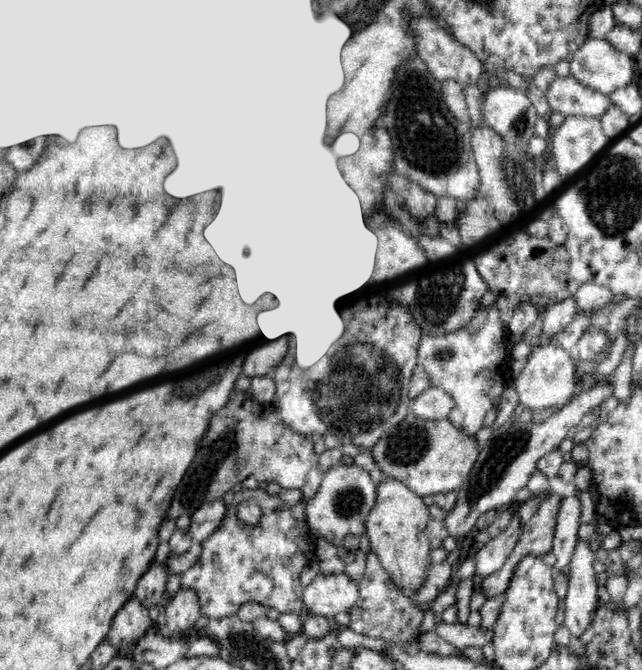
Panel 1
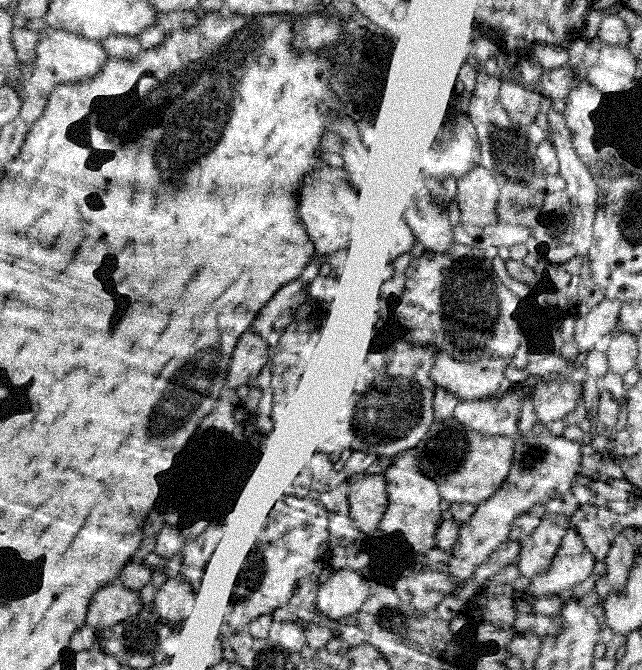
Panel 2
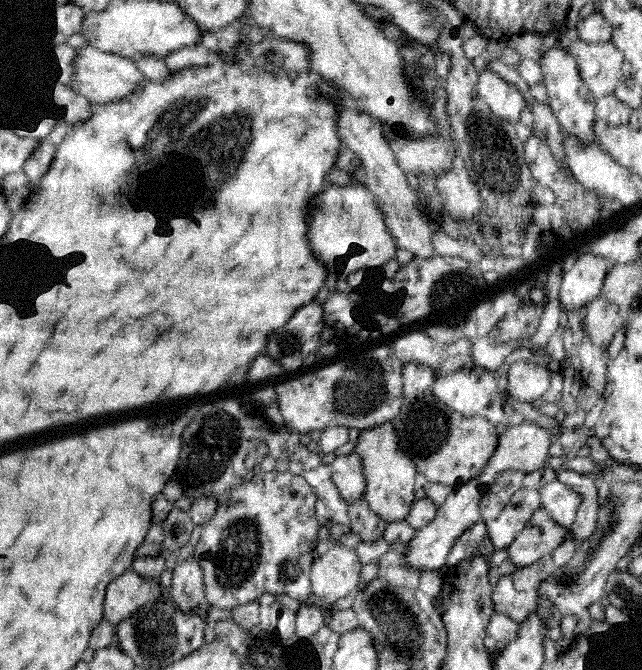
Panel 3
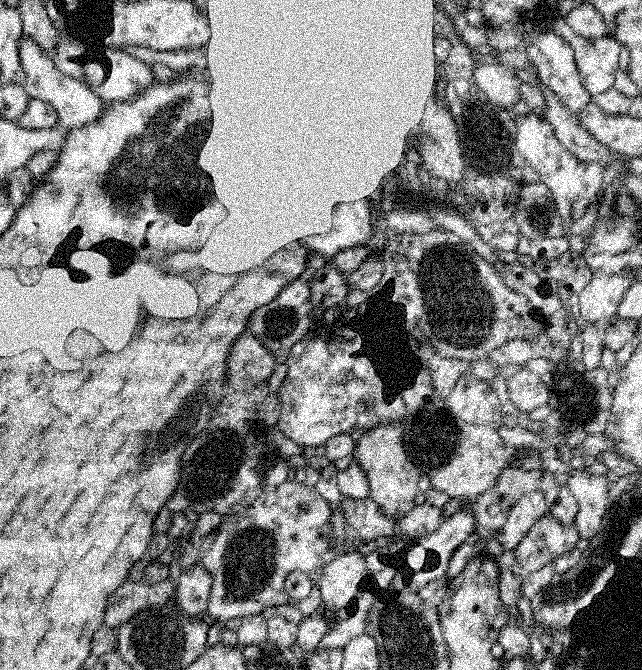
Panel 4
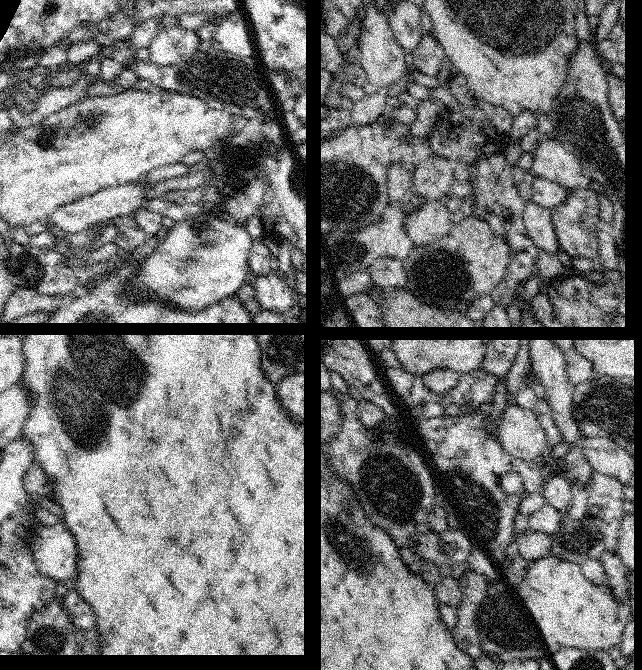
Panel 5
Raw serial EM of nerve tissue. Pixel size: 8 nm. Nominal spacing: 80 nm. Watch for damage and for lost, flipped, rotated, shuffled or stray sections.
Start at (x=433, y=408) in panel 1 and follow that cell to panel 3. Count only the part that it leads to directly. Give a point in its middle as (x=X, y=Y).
(x=472, y=393)

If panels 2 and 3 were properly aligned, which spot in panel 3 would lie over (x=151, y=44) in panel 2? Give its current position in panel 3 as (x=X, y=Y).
(x=176, y=59)

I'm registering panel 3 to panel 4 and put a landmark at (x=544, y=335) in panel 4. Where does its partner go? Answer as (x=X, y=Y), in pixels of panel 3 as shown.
(x=535, y=312)

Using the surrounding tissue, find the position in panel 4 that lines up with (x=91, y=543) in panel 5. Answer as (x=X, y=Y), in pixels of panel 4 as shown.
(x=19, y=246)

